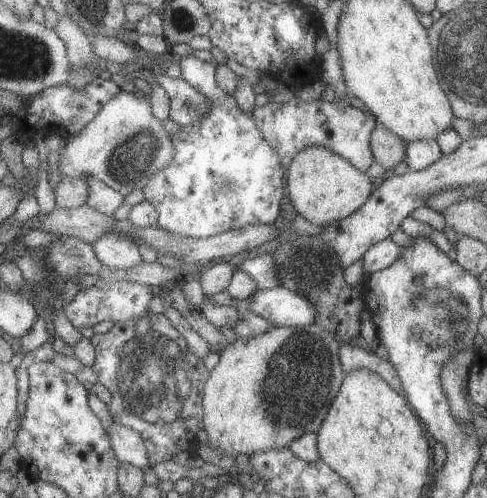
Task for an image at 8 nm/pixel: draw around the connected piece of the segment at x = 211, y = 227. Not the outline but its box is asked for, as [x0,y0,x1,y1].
[143,55,288,238]

